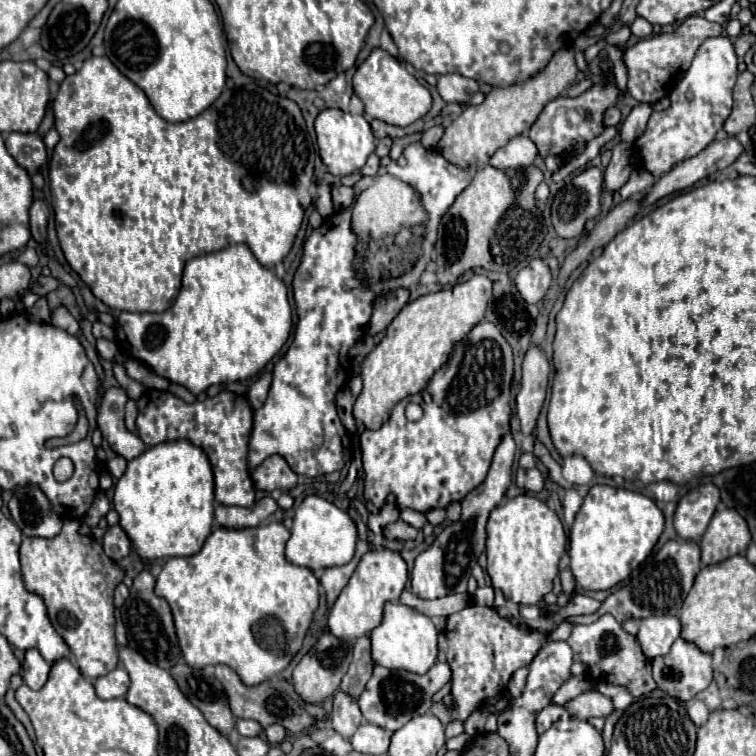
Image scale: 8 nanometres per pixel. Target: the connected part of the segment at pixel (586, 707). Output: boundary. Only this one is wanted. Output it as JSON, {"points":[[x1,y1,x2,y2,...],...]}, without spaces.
{"points":[[597,689,585,691,579,697,571,699,565,709,577,717,577,719,591,719,591,717,609,717,615,709,613,709,613,701,605,695,601,695]]}

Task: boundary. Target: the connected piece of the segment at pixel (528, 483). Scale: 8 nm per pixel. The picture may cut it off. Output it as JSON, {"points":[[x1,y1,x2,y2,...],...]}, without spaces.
{"points":[[519,467,515,481,517,481,517,487,521,487,523,491,529,491,529,493,539,493,543,489,543,477,541,477,539,469,521,469]]}

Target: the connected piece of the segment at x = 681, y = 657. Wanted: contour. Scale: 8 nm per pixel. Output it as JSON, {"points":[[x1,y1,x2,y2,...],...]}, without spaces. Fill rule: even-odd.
{"points":[[677,639,671,647,671,651,665,657,653,659,653,679,657,683,657,687,661,691,665,691,667,695,679,699,679,701,689,701,693,699,697,693,705,691,711,683,711,655,699,651,693,643,687,643,683,639]]}

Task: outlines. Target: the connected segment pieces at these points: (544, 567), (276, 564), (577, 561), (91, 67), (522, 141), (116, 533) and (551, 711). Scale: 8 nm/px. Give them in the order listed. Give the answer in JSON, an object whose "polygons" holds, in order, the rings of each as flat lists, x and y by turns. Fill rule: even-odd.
{"polygons":[[[519,495,495,507,487,523,487,573,493,581,493,587,501,589,505,599,517,605,537,605,547,593,553,591,553,579,559,573,559,559,565,553,565,543,567,535,559,517,537,497]],[[271,521,249,529,215,529,199,553,171,557,157,577,155,593,163,597,171,611,179,637,179,649,187,665,203,669,207,665,229,665,245,685,259,685,281,673,301,649,313,613,319,603,319,581,311,569,297,567,285,559,289,531,283,523]],[[593,485,569,531,569,559,575,583,585,591,607,591,627,579,653,551,663,531,663,513,653,499,609,485]],[[89,57,81,71,67,75,65,81,59,87,59,93,53,101,53,113,55,113,55,129,61,135,61,141,53,149,53,157,49,163,49,187,51,187,51,205,55,211,55,225,57,225,57,237,61,243,61,249,65,253,67,263,73,271,79,273,79,277,91,287,93,295,101,299,111,309,119,311,131,311,131,313,163,313,167,311,179,289,181,289,181,273,189,259,213,253,219,249,227,249,227,245,243,243,251,245,251,251,263,265,269,269,275,267,279,261,287,257,287,253,293,247,293,241,297,237,297,231,303,223,305,209,311,205,311,185,315,177,315,149,311,143,311,137,307,133,303,115,291,99,279,97,269,93,267,89,259,85,247,85,231,91,231,101,225,105,225,99,209,109,205,109,201,115,183,121,183,123,167,123,161,119,155,109,151,107,145,93,131,83,125,75,119,73,119,69,107,59,107,57]],[[515,137,511,139,505,147,501,147,491,159,489,165,495,169,517,169,517,167,525,167,531,165,537,157,537,147,529,137]],[[113,525,113,527,109,527,105,531,105,535,103,535,103,551,113,561,121,561,125,555,129,555,131,541,129,541,127,533,119,525]],[[547,705,547,707,537,715,537,733,543,735,561,715,563,715,563,707,559,707,559,705]]]}

